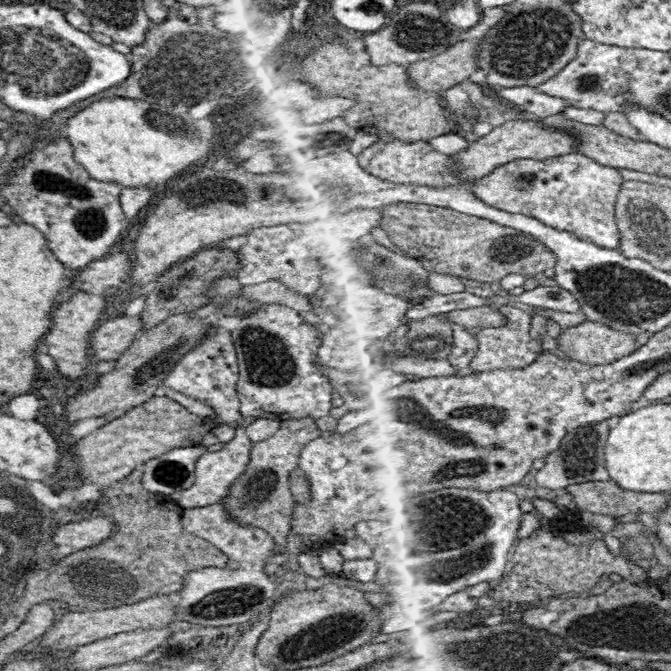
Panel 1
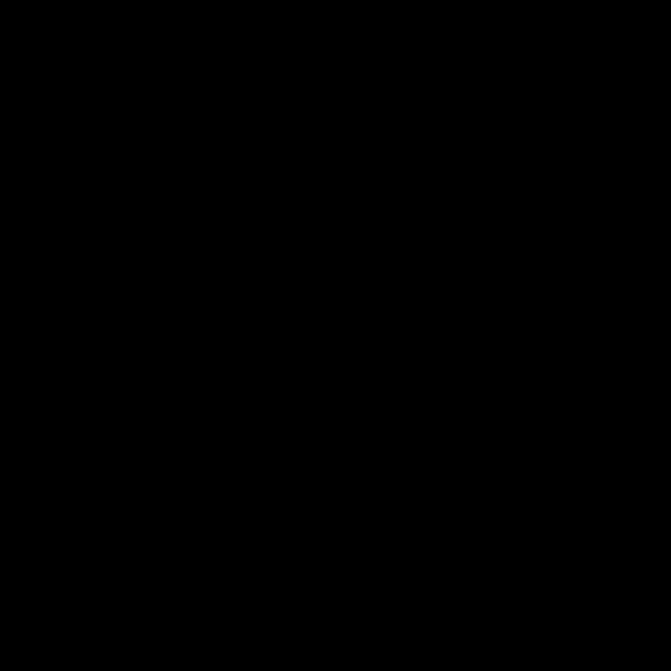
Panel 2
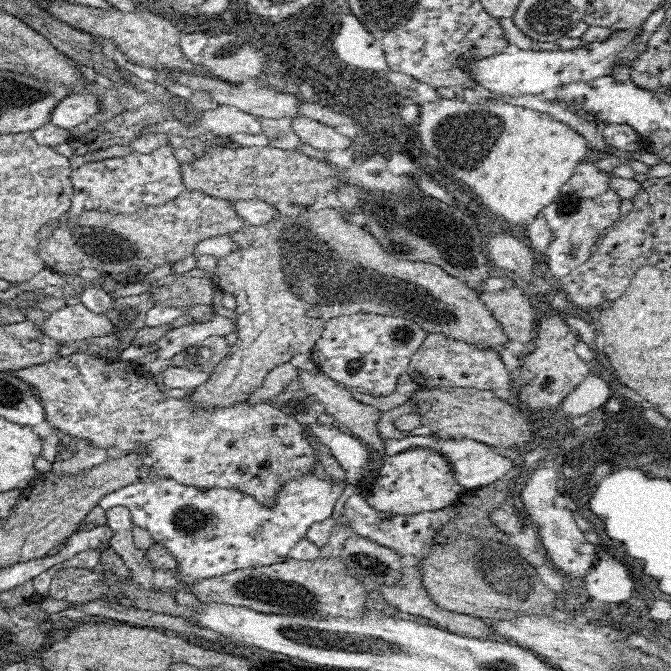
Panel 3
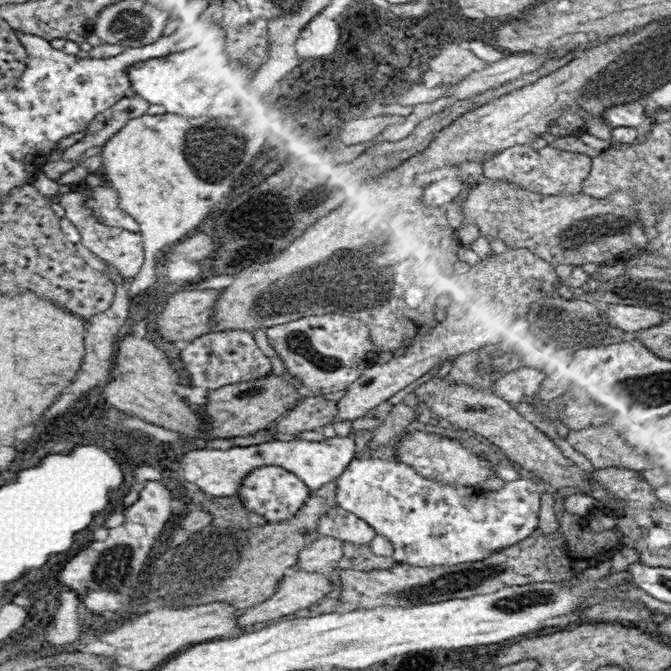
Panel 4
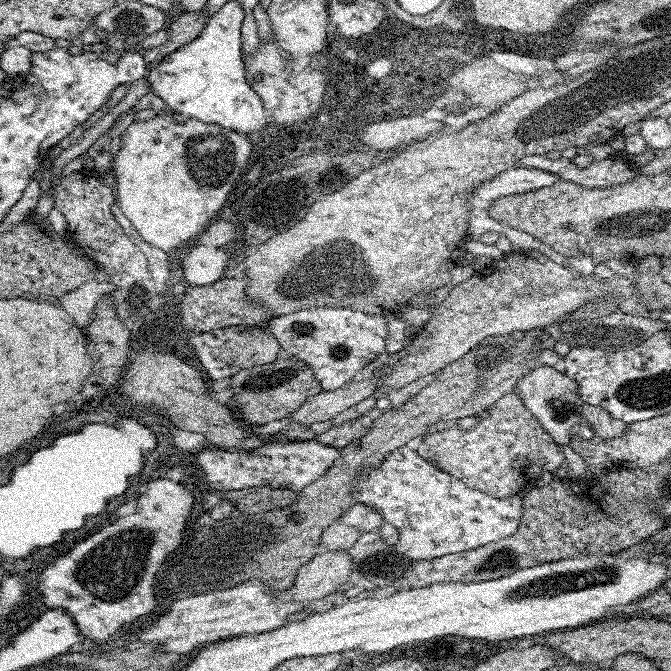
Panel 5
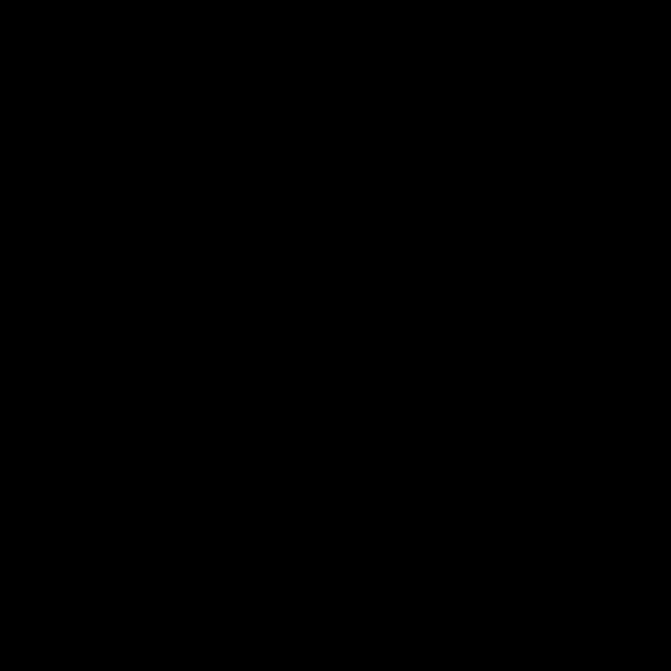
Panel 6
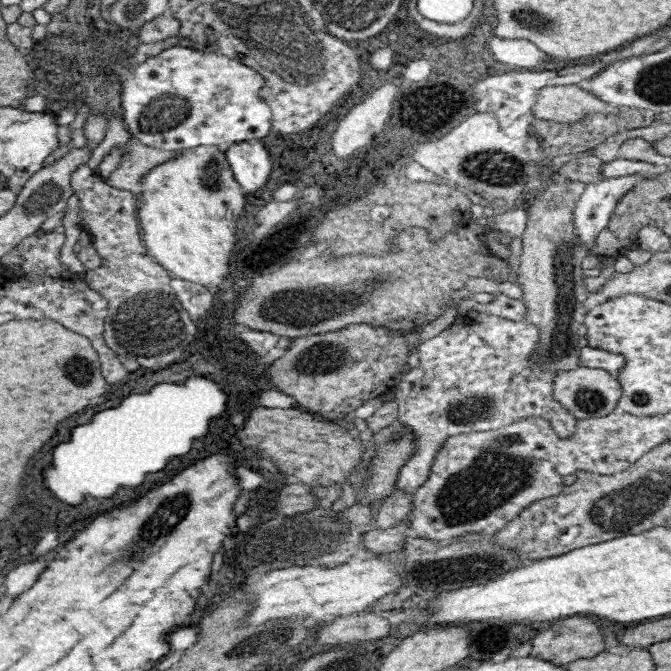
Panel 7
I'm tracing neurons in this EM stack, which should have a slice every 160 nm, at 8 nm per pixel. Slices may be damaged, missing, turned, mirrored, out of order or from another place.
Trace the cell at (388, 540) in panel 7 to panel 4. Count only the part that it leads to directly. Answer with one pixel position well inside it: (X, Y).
(299, 590)

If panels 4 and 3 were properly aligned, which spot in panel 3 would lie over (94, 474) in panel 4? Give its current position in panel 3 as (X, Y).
(581, 469)

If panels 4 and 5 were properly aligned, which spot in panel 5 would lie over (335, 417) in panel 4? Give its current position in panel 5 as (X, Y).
(330, 412)

